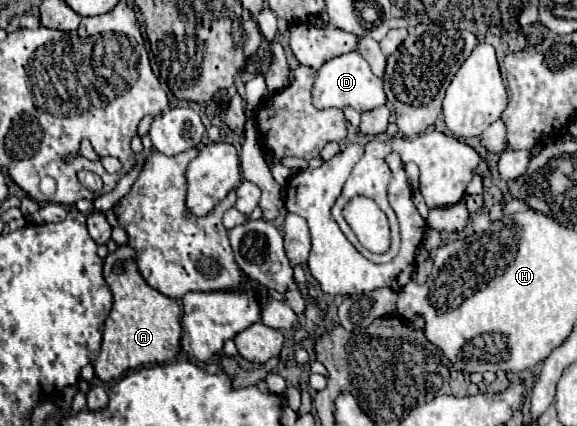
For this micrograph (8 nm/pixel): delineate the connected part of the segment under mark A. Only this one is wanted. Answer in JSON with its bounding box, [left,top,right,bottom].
[94,246,180,382]

